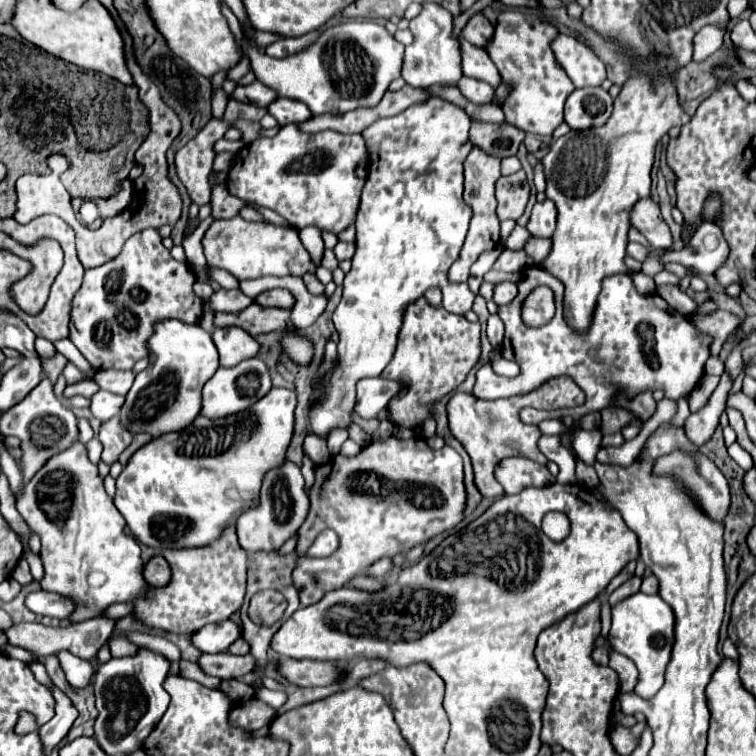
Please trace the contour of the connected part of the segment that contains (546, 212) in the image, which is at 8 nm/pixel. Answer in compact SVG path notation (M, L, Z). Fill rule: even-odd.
M545 198L543 202L535 202L531 218L527 222L527 230L533 236L549 238L555 232L555 216L557 216L557 210L553 206L553 200Z

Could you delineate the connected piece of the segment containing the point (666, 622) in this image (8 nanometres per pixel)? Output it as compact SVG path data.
M643 592L631 594L623 600L619 600L611 608L611 630L609 630L609 642L613 650L625 654L631 658L639 670L639 680L635 686L635 694L641 698L653 698L657 690L663 686L663 672L671 656L673 646L673 610L667 602L661 600L661 596L649 596Z

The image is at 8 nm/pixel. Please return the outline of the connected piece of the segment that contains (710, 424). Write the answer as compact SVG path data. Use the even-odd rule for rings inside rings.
M725 370L721 374L721 382L715 388L715 392L711 394L709 402L699 412L691 414L685 420L685 434L695 446L701 446L703 442L707 442L707 438L711 438L713 430L717 428L719 416L725 410L725 400L727 400L727 394L731 390L731 384L733 384L733 380L731 380L729 372Z

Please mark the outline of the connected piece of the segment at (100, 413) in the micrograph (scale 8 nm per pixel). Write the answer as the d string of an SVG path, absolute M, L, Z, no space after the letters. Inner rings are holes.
M99 390L99 392L93 394L93 398L91 398L91 414L93 414L95 418L99 418L101 422L107 422L107 420L111 420L113 416L119 414L123 402L125 402L125 396Z

